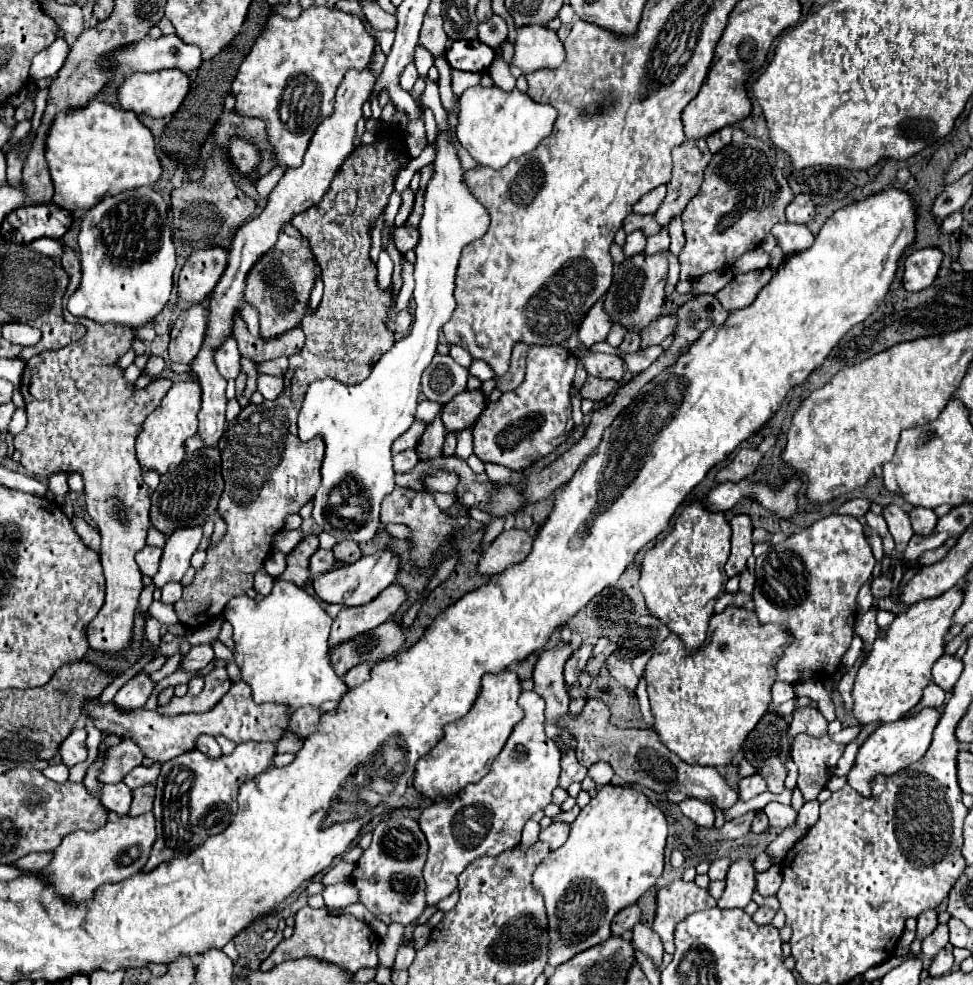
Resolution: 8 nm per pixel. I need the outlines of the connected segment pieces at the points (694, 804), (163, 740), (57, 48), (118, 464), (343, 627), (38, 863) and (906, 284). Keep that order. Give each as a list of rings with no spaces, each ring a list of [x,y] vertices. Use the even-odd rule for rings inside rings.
[[[688,797],[678,805],[680,805],[682,813],[686,817],[690,817],[696,825],[700,825],[700,827],[712,827],[714,825],[714,811],[712,811],[712,807],[708,803]]]
[[[236,681],[232,685],[232,689],[206,713],[186,713],[186,715],[176,715],[176,717],[162,717],[158,715],[158,711],[146,711],[146,709],[136,709],[136,711],[130,711],[130,713],[124,713],[124,711],[118,711],[112,703],[106,703],[106,705],[98,705],[98,701],[88,701],[86,703],[86,715],[92,717],[94,725],[104,731],[104,733],[110,733],[110,735],[120,735],[120,737],[130,737],[138,743],[138,747],[142,749],[142,753],[146,757],[150,757],[154,763],[166,763],[186,751],[192,751],[196,749],[196,741],[200,735],[224,735],[228,739],[232,739],[234,743],[246,743],[246,741],[270,741],[270,743],[278,743],[282,739],[282,735],[288,731],[288,721],[290,721],[290,715],[294,711],[290,711],[288,707],[282,707],[282,703],[262,703],[262,705],[256,705],[252,701],[252,695],[250,695],[250,687],[248,683],[242,683],[242,681]]]
[[[56,39],[48,49],[40,51],[34,59],[32,59],[32,69],[30,69],[30,79],[38,81],[38,79],[46,79],[46,77],[54,77],[60,67],[66,61],[68,55],[68,45],[64,39]]]
[[[92,319],[76,321],[84,323],[88,329],[80,341],[56,351],[42,351],[26,361],[20,393],[26,401],[28,425],[20,435],[14,437],[14,449],[22,453],[22,467],[34,475],[50,477],[52,473],[60,471],[76,471],[82,475],[86,511],[102,537],[100,563],[106,579],[106,601],[100,613],[88,625],[88,641],[96,651],[120,653],[130,645],[134,611],[138,607],[138,595],[144,587],[134,555],[146,545],[146,533],[150,529],[150,493],[142,481],[142,467],[138,465],[134,443],[142,431],[142,423],[160,405],[162,397],[172,387],[172,381],[168,377],[160,377],[148,387],[136,389],[134,383],[124,379],[124,369],[118,367],[118,359],[130,349],[134,341],[134,331],[130,327],[114,327],[114,323],[94,323]]]
[[[390,585],[386,587],[386,591],[382,591],[376,599],[372,599],[366,605],[342,607],[342,611],[336,615],[332,623],[330,651],[340,643],[354,639],[360,633],[372,631],[384,621],[388,621],[404,601],[406,601],[406,591],[398,585]]]
[[[30,853],[22,859],[18,859],[18,863],[14,863],[14,865],[20,867],[22,871],[38,873],[38,871],[46,869],[46,863],[50,863],[50,853]]]
[[[936,247],[918,249],[910,253],[904,261],[902,287],[906,291],[922,291],[932,285],[942,263],[942,251]]]

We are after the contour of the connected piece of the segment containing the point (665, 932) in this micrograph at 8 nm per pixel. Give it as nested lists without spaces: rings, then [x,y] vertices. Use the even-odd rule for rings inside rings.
[[[678,879],[658,889],[656,917],[652,929],[662,937],[664,951],[674,951],[674,927],[682,917],[710,907],[716,907],[716,899],[710,897],[710,893],[706,889],[700,889],[696,883],[686,883]]]

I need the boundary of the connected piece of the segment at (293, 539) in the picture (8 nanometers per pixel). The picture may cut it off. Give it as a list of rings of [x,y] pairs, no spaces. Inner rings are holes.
[[[282,529],[280,533],[274,535],[274,547],[276,547],[276,551],[282,551],[284,555],[288,555],[296,547],[296,543],[302,541],[302,539],[306,539],[304,531],[300,531],[300,529],[296,529],[296,531]]]

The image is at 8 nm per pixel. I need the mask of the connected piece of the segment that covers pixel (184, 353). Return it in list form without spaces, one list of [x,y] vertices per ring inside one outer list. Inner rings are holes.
[[[200,303],[182,311],[170,329],[170,359],[174,363],[190,363],[200,351],[204,331],[206,311]]]

